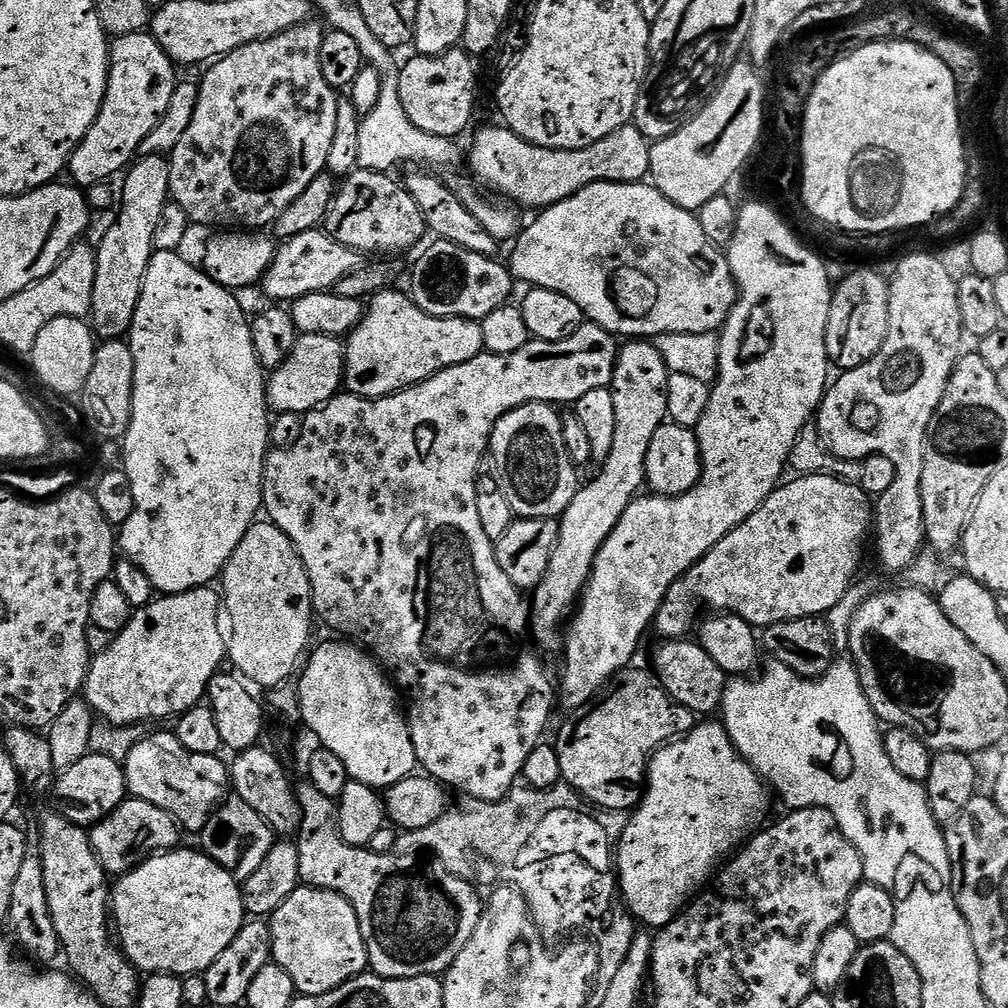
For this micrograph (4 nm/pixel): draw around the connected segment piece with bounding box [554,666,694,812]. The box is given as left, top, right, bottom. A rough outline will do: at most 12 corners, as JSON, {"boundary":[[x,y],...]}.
{"boundary":[[629,666],[554,739],[589,805],[635,809],[694,714]]}

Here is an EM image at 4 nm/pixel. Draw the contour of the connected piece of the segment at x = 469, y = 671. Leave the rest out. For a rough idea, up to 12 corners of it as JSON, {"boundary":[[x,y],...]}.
{"boundary":[[617,337],[338,394],[264,459],[319,623],[495,802],[554,684],[478,518],[494,426]]}

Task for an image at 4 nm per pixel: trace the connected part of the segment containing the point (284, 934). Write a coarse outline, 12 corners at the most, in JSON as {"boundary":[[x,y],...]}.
{"boundary":[[296,888],[272,913],[271,963],[299,995],[365,975],[342,894]]}

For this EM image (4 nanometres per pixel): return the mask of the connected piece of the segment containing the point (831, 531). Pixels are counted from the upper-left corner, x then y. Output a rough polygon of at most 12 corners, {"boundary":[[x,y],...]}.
{"boundary":[[781,483],[674,582],[655,631],[700,603],[757,630],[823,617],[860,568],[873,501]]}

